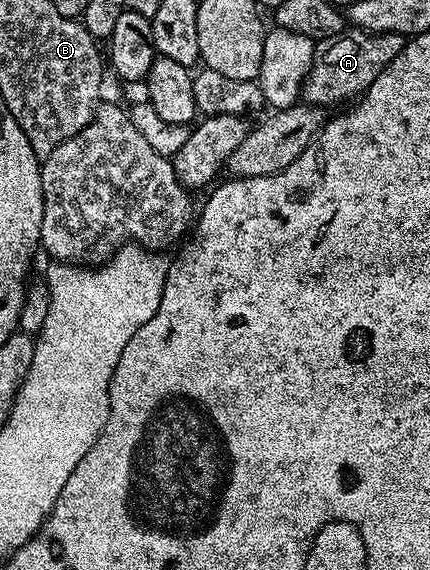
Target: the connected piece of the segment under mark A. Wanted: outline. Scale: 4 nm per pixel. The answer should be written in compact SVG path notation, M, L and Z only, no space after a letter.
M353 27L325 37L315 44L314 62L303 84L302 97L319 107L327 107L326 105L332 105L336 101L349 102L357 98L378 78L382 68L392 63L396 55L400 55L406 43L407 38L400 33L373 34Z

